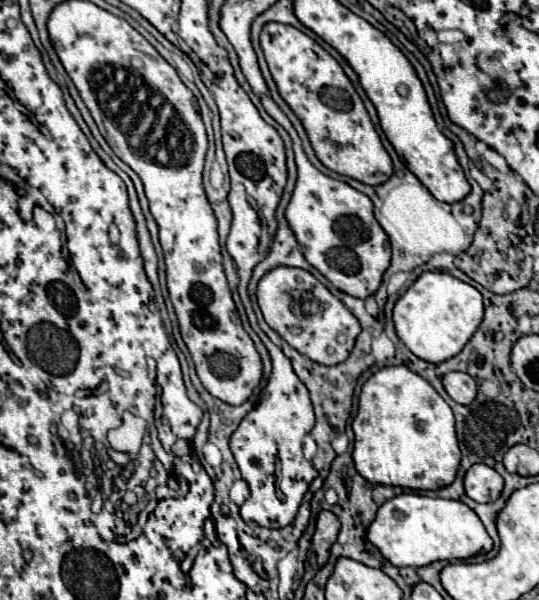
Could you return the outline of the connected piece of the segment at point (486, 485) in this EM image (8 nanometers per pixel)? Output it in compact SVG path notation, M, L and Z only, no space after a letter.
M471 465L465 475L465 493L477 503L489 503L499 497L503 477L489 465Z

